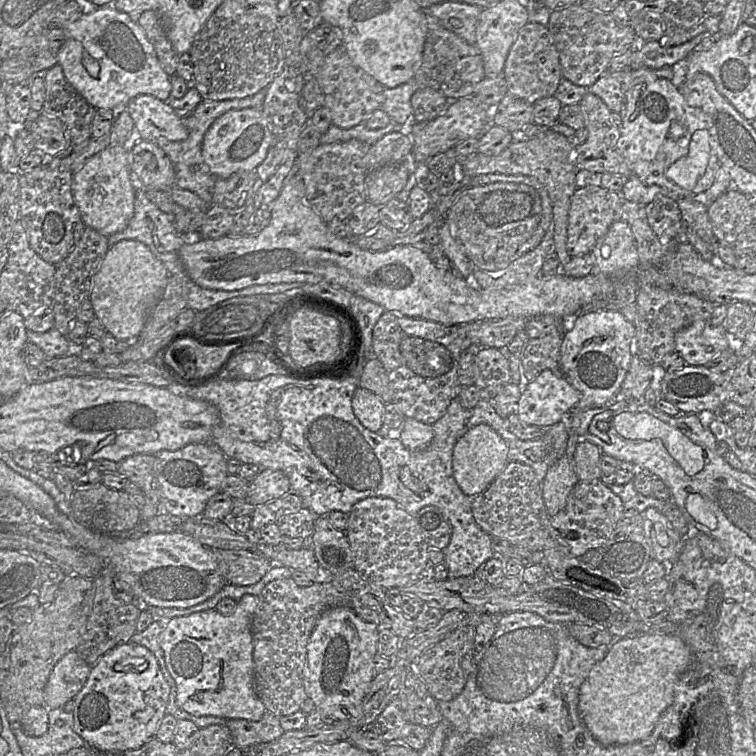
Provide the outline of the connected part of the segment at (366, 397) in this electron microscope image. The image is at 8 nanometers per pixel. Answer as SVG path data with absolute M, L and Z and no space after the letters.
M359 386L352 398L352 408L358 420L370 431L377 432L383 425L385 403L370 390Z

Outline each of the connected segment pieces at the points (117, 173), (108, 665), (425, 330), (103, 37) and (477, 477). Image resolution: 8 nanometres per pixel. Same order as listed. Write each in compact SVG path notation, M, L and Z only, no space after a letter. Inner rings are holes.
M109 146L89 159L73 174L71 190L81 219L103 236L123 231L134 212L136 180L128 166L128 151L123 146Z
M122 643L92 666L84 687L75 696L73 730L91 747L105 753L139 749L153 738L166 714L170 685L155 655L146 647Z
M385 311L385 313L382 314L375 324L372 333L372 354L382 363L386 370L389 382L391 383L392 403L398 407L405 418L413 418L429 425L439 420L445 414L451 401L458 396L461 389L461 385L458 382L459 359L461 354L470 348L476 347L472 346L471 340L467 338L464 328L459 328L458 325L443 325L431 320L411 318L391 311Z
M113 5L99 6L92 13L82 13L80 17L62 29L65 31L66 40L58 52L58 64L62 67L68 83L95 109L120 110L133 97L142 94L154 96L162 101L170 97L170 76L161 67L153 43L128 14L116 10ZM84 53L98 61L100 73L97 77L92 77L84 67Z
M479 424L468 430L453 449L453 476L462 492L475 497L484 491L508 463L508 445L490 426Z

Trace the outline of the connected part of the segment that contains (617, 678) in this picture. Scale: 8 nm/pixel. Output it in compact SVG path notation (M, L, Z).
M642 634L615 639L606 657L591 669L580 687L581 719L593 737L606 746L646 739L672 703L675 688L690 662L690 648L677 634Z

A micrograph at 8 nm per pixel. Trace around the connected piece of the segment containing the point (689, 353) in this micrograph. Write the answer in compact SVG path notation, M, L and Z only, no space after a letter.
M705 320L695 321L675 334L675 352L692 366L705 366L733 344L723 325L712 326Z

